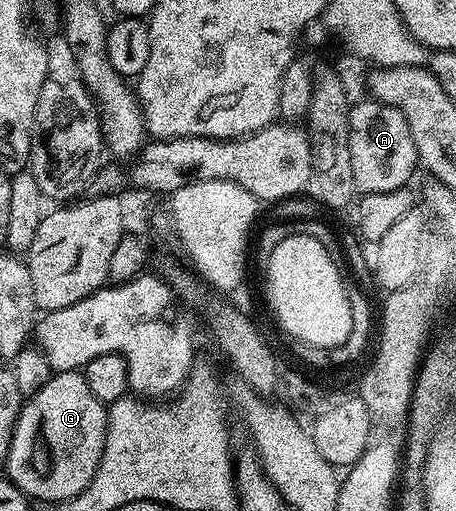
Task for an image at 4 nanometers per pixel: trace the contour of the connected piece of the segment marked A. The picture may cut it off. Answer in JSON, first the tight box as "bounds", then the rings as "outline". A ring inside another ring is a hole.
{"bounds":[348,97,419,193],"outline":[[[365,97],[353,104],[350,109],[350,132],[348,133],[348,149],[352,153],[352,177],[354,186],[362,193],[388,193],[392,189],[407,186],[414,175],[414,166],[419,166],[418,150],[414,144],[412,133],[408,129],[408,121],[400,109],[382,103],[373,97]]]}

